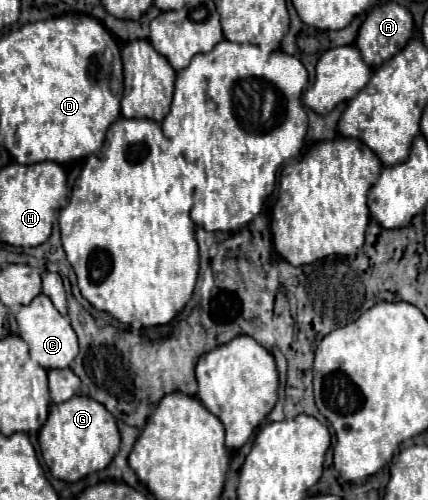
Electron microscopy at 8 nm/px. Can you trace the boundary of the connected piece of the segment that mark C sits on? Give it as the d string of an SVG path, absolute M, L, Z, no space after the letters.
M38 294L30 304L20 306L18 312L16 312L16 322L20 326L20 336L30 346L30 356L32 356L34 362L44 366L46 370L50 370L50 368L68 368L74 362L74 358L78 354L76 332L72 330L70 318L60 314L52 306L48 296Z

